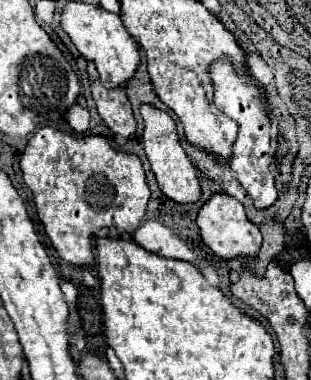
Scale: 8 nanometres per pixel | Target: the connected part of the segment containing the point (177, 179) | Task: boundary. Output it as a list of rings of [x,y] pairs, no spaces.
[[[142,106],[140,112],[142,112],[142,118],[144,118],[142,146],[144,146],[146,158],[150,162],[150,168],[156,174],[156,182],[158,182],[160,190],[172,202],[178,202],[178,204],[192,204],[192,202],[196,202],[200,198],[200,194],[202,194],[200,184],[198,184],[198,174],[196,174],[198,170],[190,162],[190,158],[186,156],[186,152],[180,146],[180,138],[178,138],[174,120],[166,112],[162,112],[162,110],[154,108],[154,106]]]

